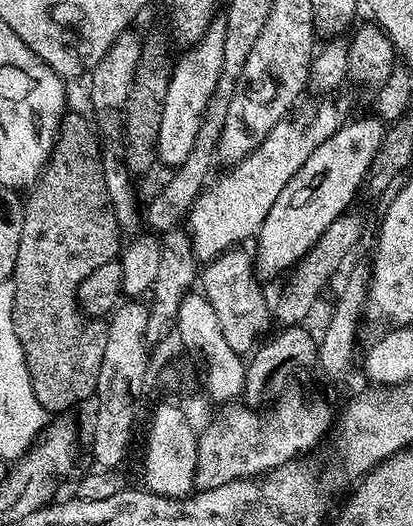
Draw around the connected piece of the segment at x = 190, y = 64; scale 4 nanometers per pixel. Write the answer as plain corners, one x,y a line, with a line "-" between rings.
222,19
213,22
210,27
208,27
206,33
201,37
200,43
195,44
193,47
187,48
186,53
178,61
178,66
173,66
172,72
170,74
170,82
168,83
168,91
164,95
162,100
162,114
160,115
160,123
158,124
158,144
156,146
156,157
157,160
162,160
164,164
170,165
170,167
177,167
184,163
185,159
188,158
188,153
192,151
192,145
196,141
197,132
200,131
202,119
205,115
205,108
208,107
208,99
212,95
213,91
217,87
217,79
221,73
221,56
224,55
224,37
225,37
225,23

